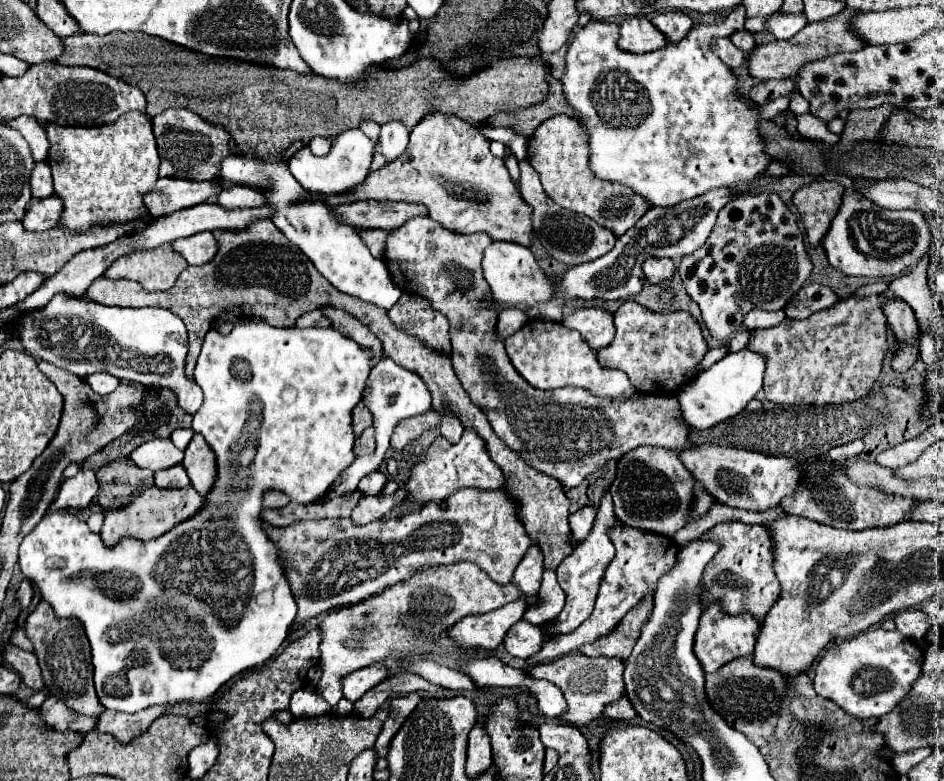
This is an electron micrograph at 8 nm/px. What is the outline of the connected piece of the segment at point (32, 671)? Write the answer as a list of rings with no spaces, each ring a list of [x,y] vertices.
[[[7,645],[1,655],[3,655],[3,661],[5,663],[13,665],[13,669],[19,673],[19,677],[23,679],[23,683],[27,687],[31,687],[35,691],[43,691],[45,689],[45,683],[43,683],[41,669],[39,669],[39,663],[37,663],[35,653],[17,649],[15,645]]]

